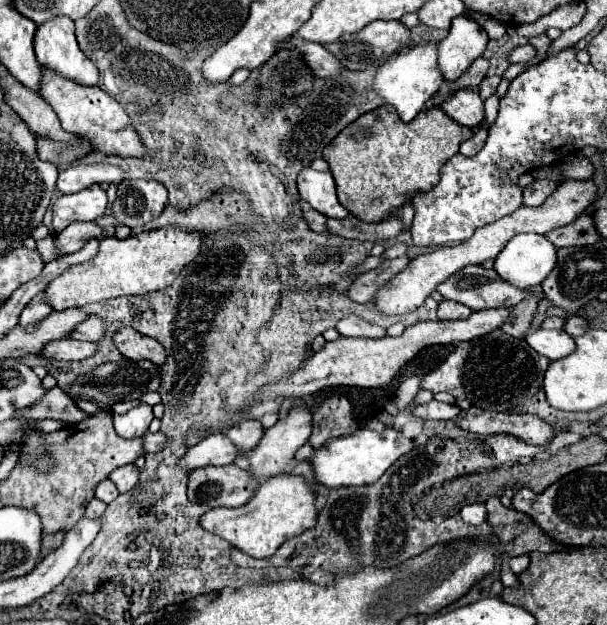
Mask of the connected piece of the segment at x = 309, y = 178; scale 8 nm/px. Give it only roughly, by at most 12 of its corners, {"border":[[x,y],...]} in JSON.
{"border":[[305,167],[297,191],[325,217],[345,219],[331,171]]}

